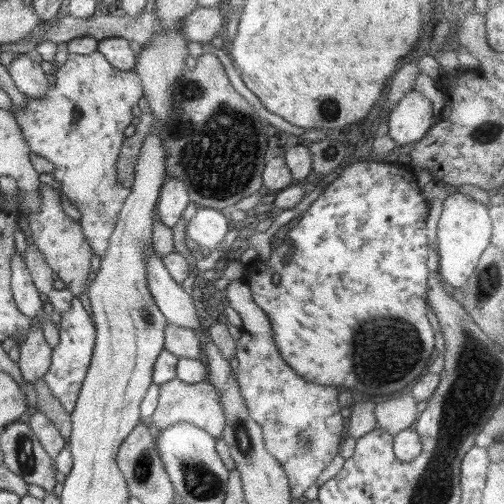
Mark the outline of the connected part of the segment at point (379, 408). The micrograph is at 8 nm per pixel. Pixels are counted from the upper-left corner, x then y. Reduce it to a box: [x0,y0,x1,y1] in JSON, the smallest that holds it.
[375,393,421,437]

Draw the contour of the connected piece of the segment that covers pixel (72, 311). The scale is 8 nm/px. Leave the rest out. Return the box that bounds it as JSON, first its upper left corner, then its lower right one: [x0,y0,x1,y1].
[44,297,96,414]

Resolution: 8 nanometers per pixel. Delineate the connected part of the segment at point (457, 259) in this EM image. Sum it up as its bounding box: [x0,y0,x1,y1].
[437,194,492,290]

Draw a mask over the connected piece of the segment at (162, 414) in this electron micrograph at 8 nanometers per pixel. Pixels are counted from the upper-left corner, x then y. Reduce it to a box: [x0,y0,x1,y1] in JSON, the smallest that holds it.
[149,377,226,440]

